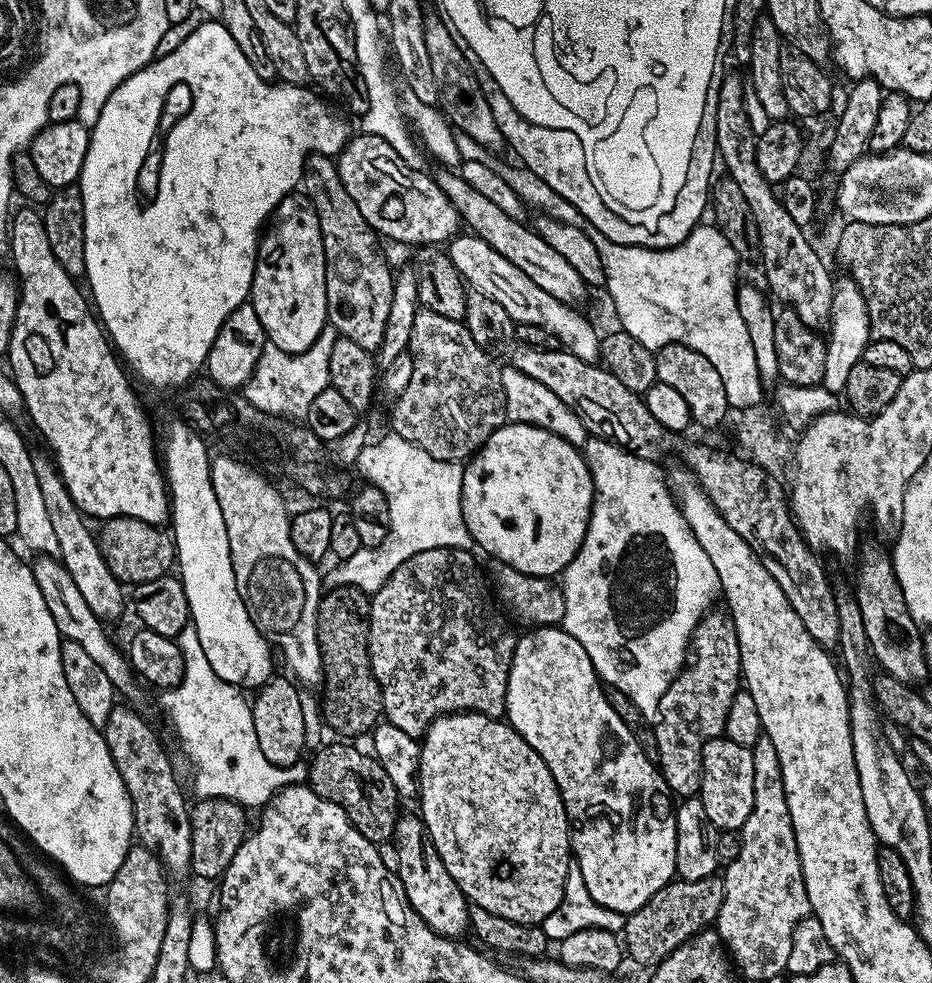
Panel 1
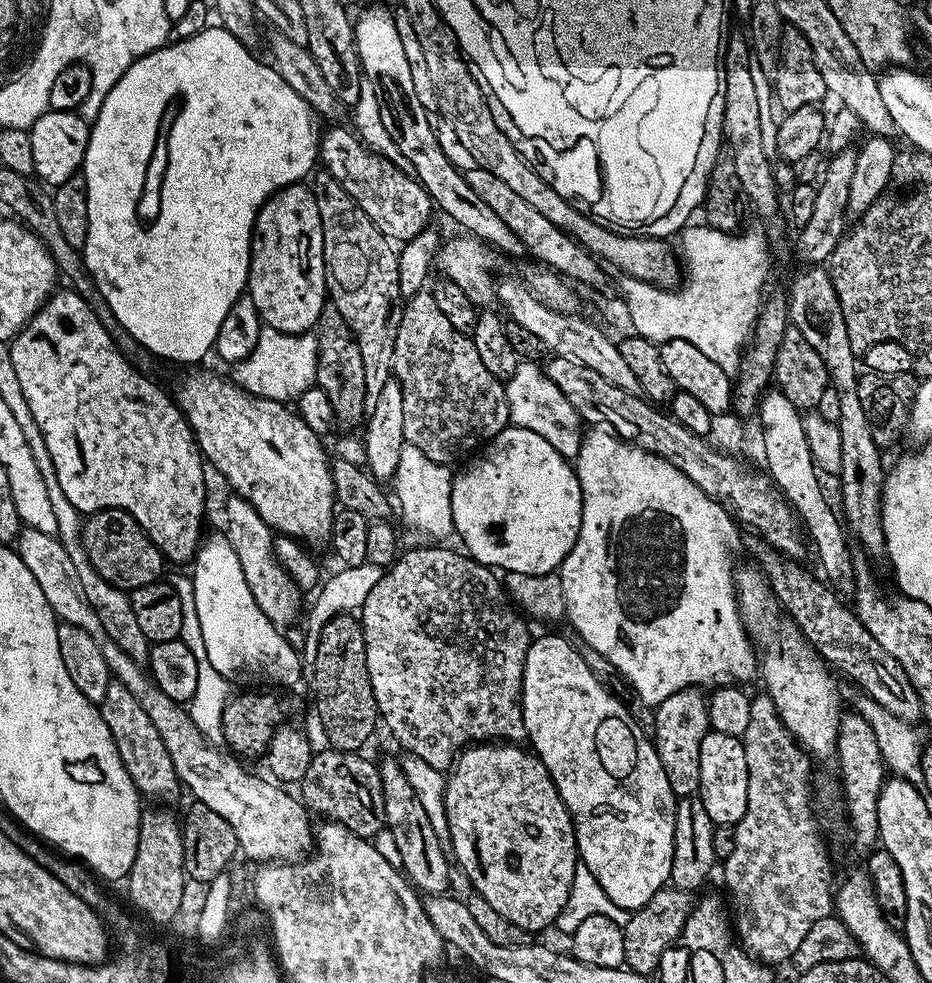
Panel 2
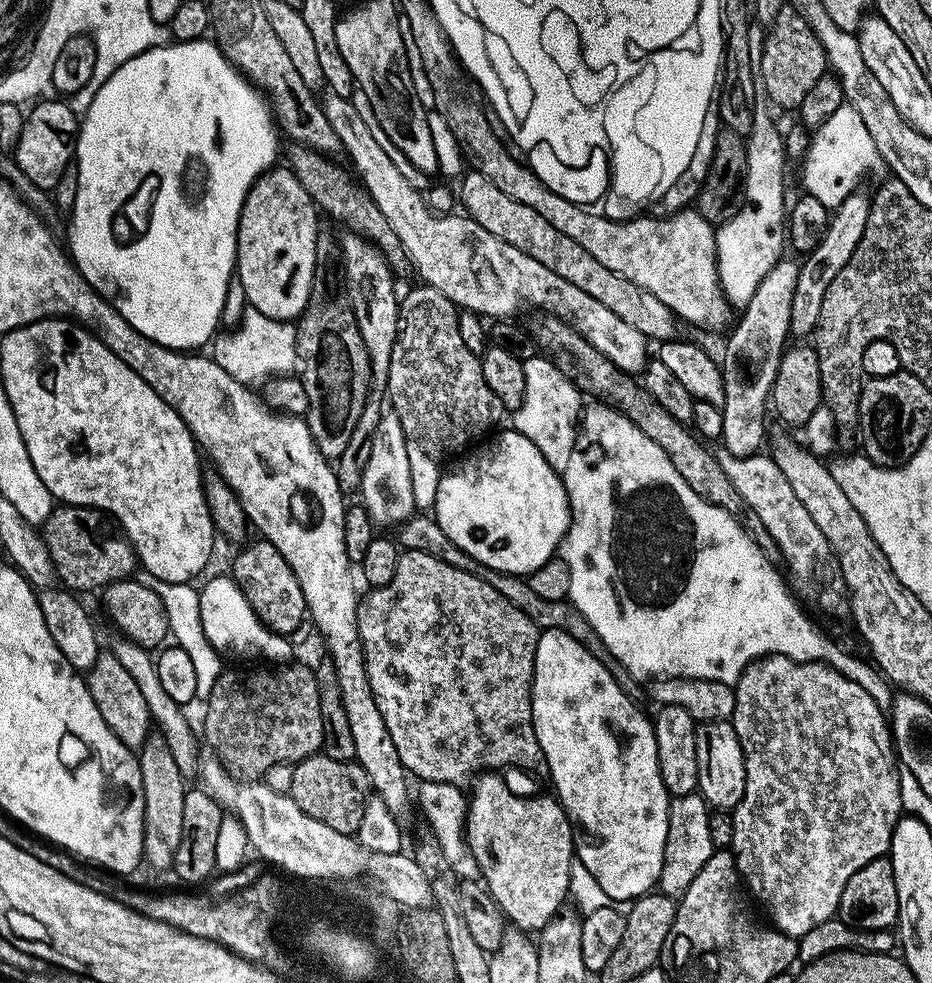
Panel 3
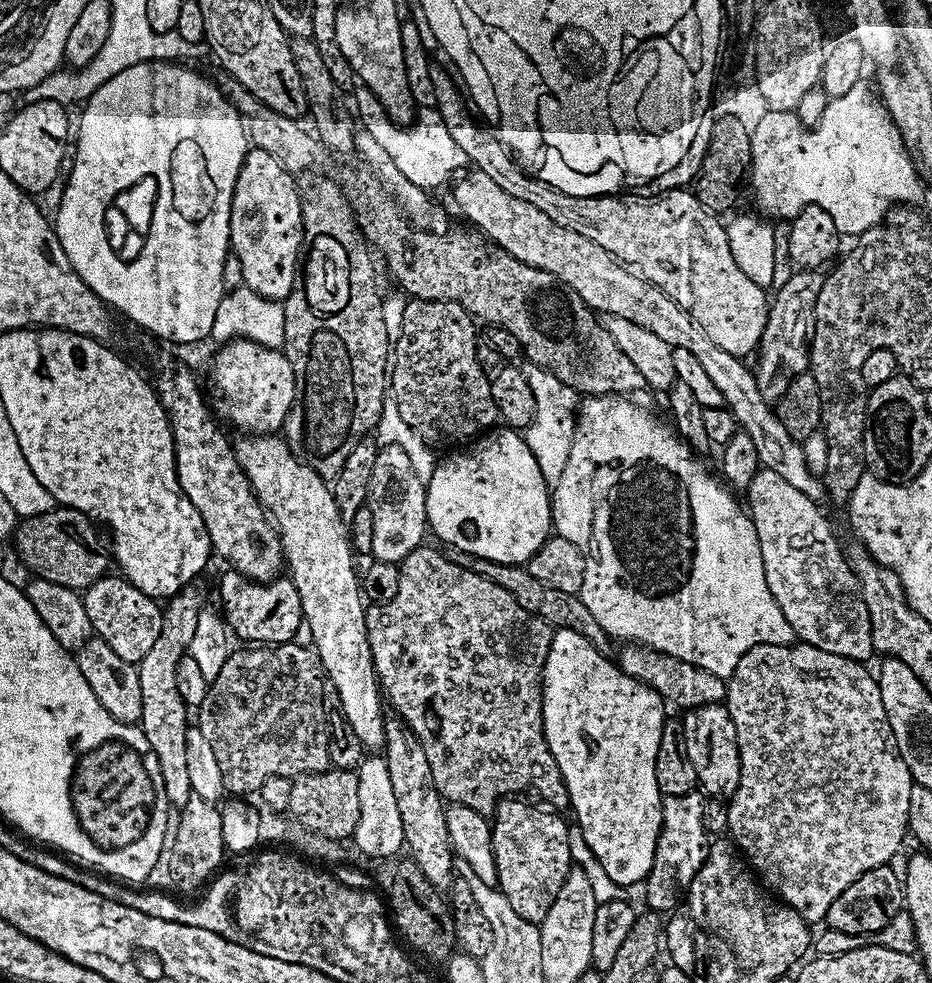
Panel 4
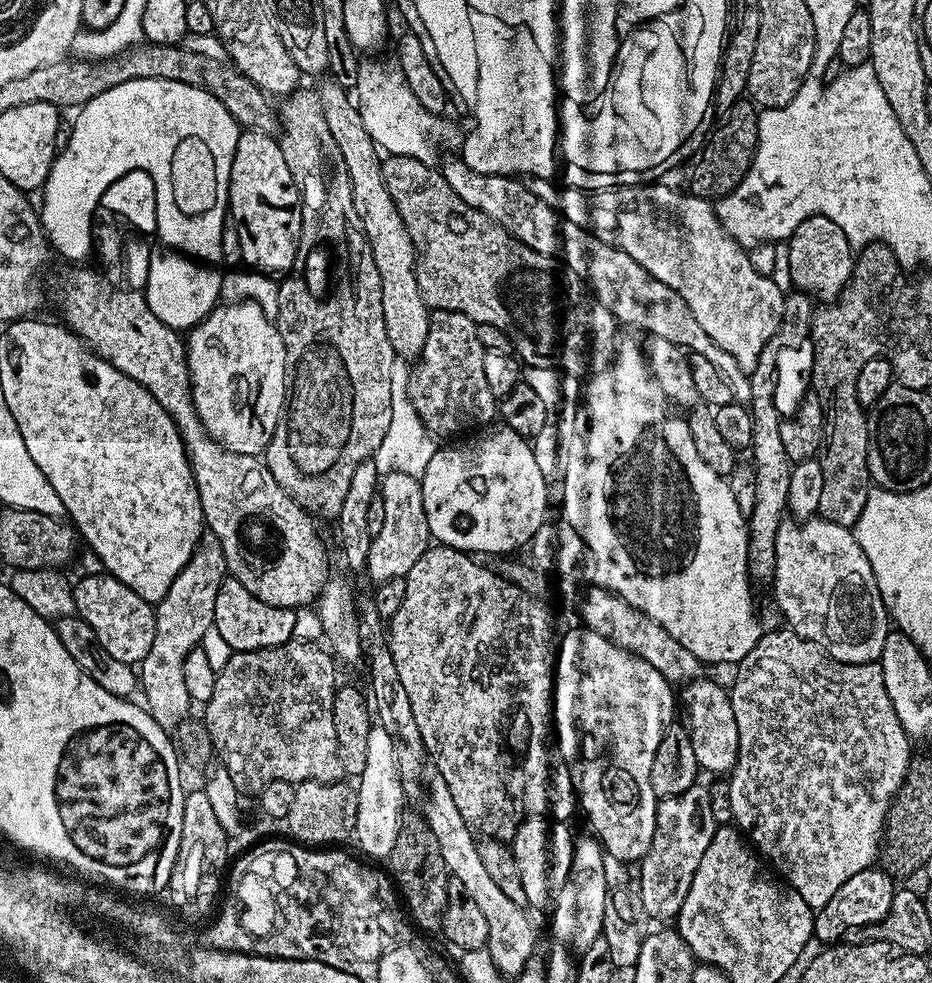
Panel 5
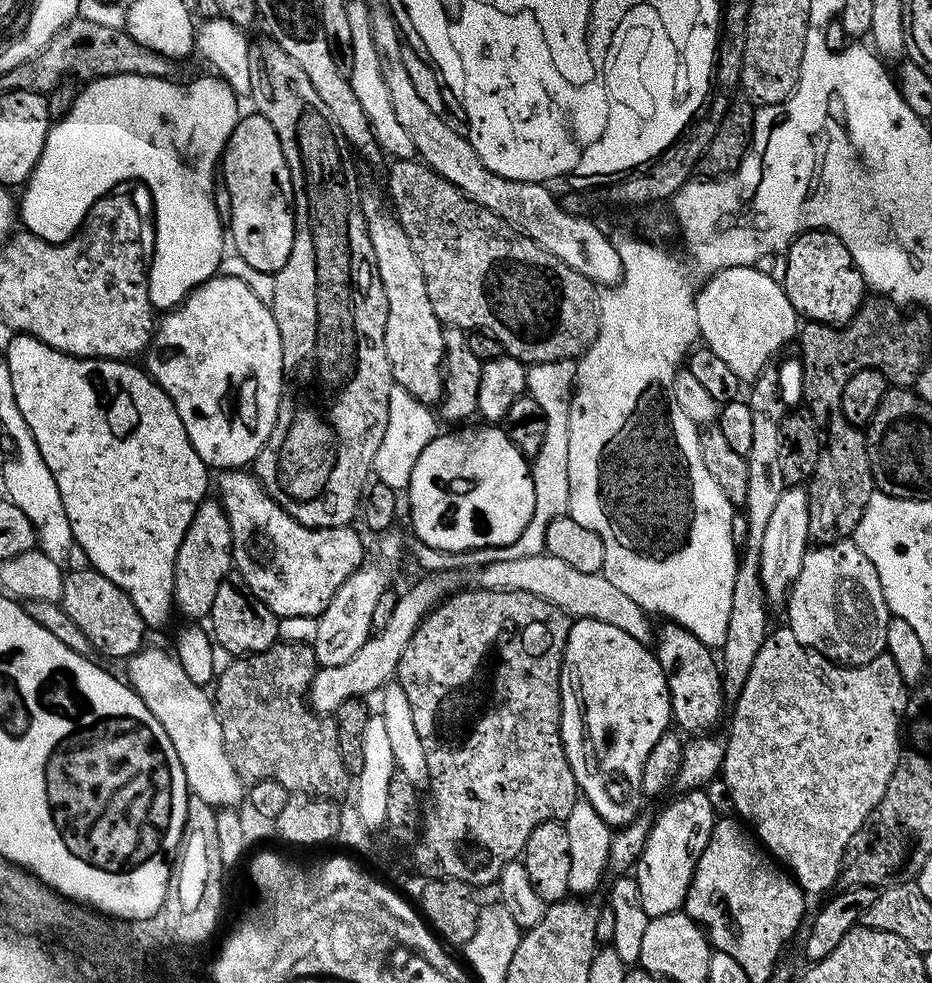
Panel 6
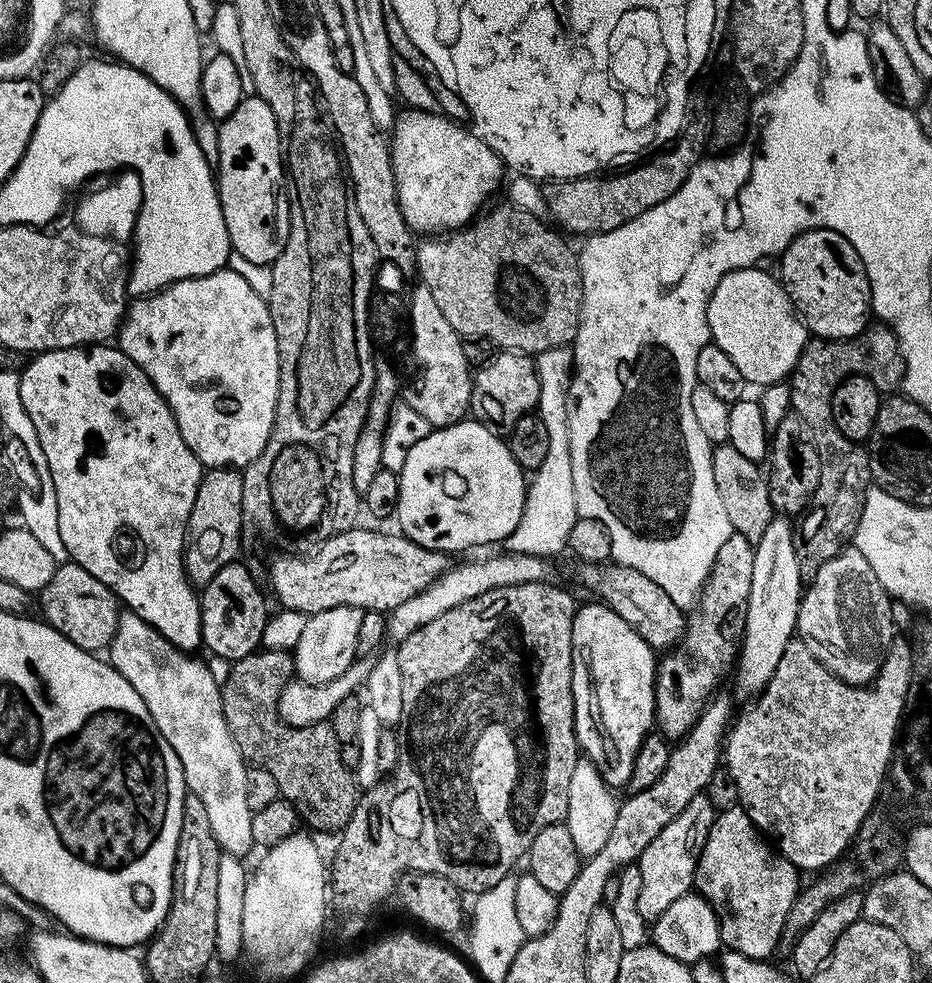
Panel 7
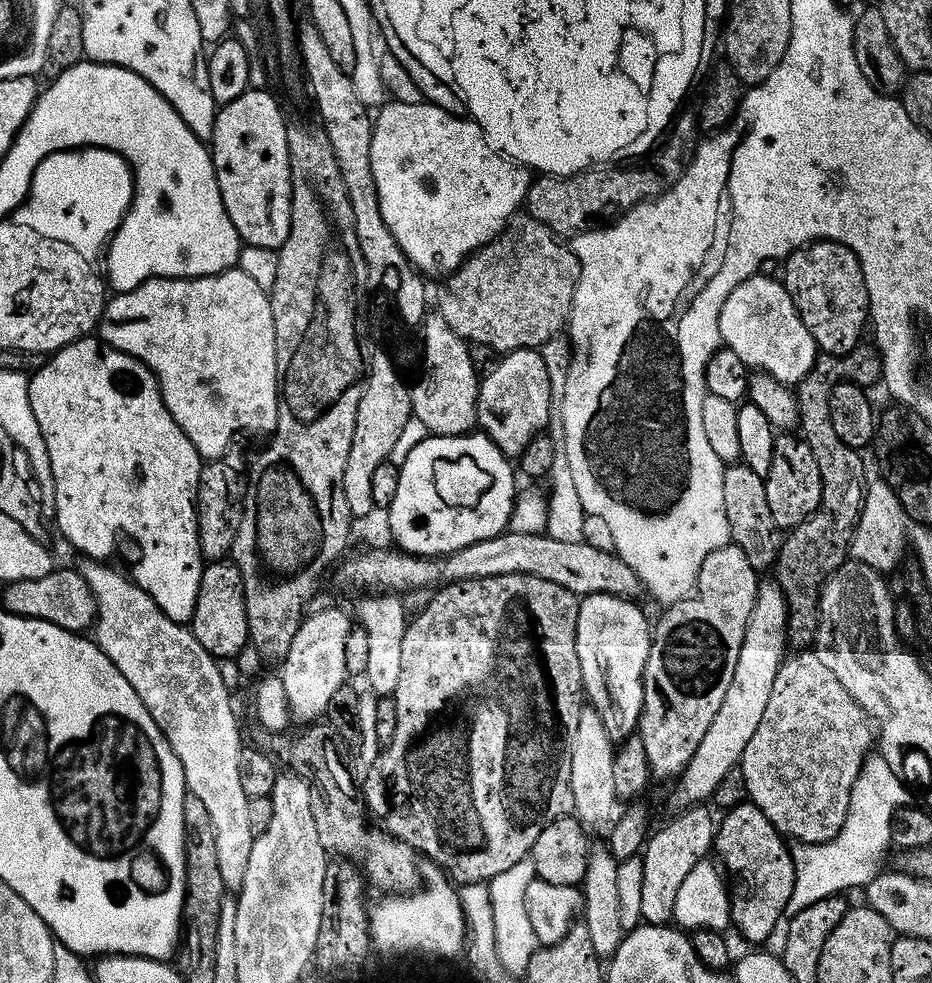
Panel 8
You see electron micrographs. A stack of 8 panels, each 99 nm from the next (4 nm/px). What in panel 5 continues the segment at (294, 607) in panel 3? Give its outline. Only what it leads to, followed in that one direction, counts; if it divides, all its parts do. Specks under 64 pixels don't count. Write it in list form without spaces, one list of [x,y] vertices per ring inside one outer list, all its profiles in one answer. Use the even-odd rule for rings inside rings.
[[[225,578],[218,590],[218,598],[214,601],[214,626],[218,634],[222,634],[223,640],[230,642],[233,652],[273,648],[293,639],[296,611],[295,608],[270,606],[254,598],[254,594],[250,594],[242,582]]]

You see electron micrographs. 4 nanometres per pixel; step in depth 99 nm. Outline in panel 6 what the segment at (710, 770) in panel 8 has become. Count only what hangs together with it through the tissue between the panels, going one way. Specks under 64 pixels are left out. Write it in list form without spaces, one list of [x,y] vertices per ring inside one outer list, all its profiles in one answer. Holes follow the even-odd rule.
[[[804,486],[785,487],[782,498],[778,498],[776,507],[766,526],[766,534],[762,536],[762,550],[760,551],[760,577],[762,586],[768,595],[769,605],[783,605],[792,583],[798,578],[802,570],[804,555],[810,547],[808,523],[810,510],[808,509],[808,489]]]

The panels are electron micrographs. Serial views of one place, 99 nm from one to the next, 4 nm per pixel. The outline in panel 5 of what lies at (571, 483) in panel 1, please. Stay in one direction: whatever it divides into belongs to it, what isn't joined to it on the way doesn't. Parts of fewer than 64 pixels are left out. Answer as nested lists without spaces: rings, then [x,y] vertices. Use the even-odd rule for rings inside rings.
[[[494,427],[469,435],[464,438],[469,440],[461,444],[452,444],[449,448],[437,447],[426,465],[424,476],[419,479],[431,539],[460,552],[515,553],[512,551],[520,547],[523,549],[531,541],[538,526],[546,523],[547,516],[544,515],[548,512],[550,497],[546,482],[538,474],[538,462],[534,462],[531,443],[508,427]]]

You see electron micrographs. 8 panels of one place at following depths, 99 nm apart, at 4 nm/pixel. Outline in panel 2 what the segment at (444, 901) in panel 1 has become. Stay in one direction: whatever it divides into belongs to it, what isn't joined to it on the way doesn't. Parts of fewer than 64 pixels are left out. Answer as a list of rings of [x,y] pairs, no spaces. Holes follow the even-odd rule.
[[[400,760],[379,761],[382,778],[382,802],[384,803],[384,822],[386,830],[394,834],[394,842],[398,846],[398,854],[402,854],[399,867],[413,889],[424,894],[444,894],[448,888],[448,860],[445,849],[440,847],[438,836],[434,834],[434,826],[430,826],[430,818],[426,818],[426,809],[418,802],[418,794],[414,794],[414,786],[406,778]]]

